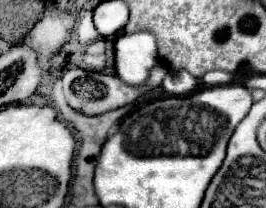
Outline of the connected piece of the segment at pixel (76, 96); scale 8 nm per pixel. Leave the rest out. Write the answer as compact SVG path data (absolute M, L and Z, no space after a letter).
M156 66L152 68L152 74L150 74L150 80L144 88L134 88L134 86L128 86L124 84L118 76L112 76L112 74L100 74L100 72L88 72L88 70L82 70L82 68L68 68L64 70L62 74L62 84L64 84L64 96L66 96L66 102L76 110L76 112L82 112L86 116L98 116L98 114L104 114L104 112L110 112L110 110L116 110L116 108L122 108L126 104L132 104L140 94L156 88L162 84L166 76L166 68L164 66Z

